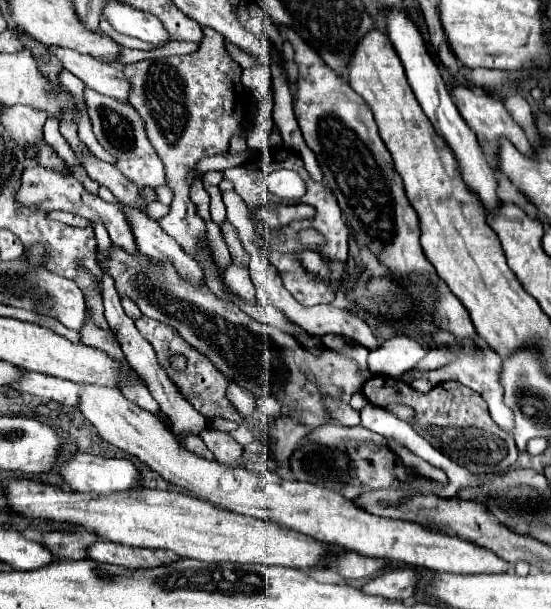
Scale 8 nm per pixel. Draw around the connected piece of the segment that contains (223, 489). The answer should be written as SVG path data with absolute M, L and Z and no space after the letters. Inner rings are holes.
M80 384L80 412L96 426L98 434L114 444L116 448L140 458L152 470L156 470L168 482L192 490L200 498L228 508L236 514L276 522L284 528L312 536L318 542L334 544L342 550L358 552L372 558L398 560L410 566L422 566L434 572L456 572L456 574L502 574L510 572L512 564L498 558L492 550L480 548L472 542L460 540L448 534L436 534L416 522L390 520L366 514L358 504L344 498L340 492L318 488L308 482L282 480L270 470L248 472L246 468L224 466L218 462L204 460L178 446L168 428L148 410L124 398L120 390L98 388Z

